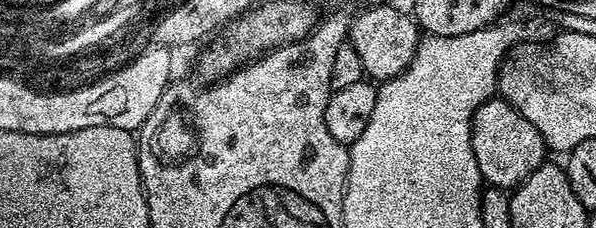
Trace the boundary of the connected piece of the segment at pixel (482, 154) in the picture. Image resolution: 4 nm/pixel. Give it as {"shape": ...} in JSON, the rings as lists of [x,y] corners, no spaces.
{"shape":[[[502,97],[485,100],[471,118],[471,144],[473,157],[477,157],[477,169],[481,169],[484,184],[504,189],[514,189],[529,177],[548,158],[546,141]]]}

